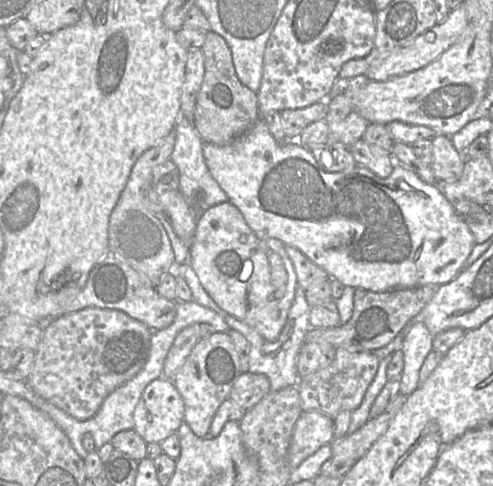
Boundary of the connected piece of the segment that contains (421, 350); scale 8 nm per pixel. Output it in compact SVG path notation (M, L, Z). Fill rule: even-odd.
M417 323L400 345L403 359L401 379L397 382L399 396L406 396L422 381L420 368L433 349L433 335L423 323Z

